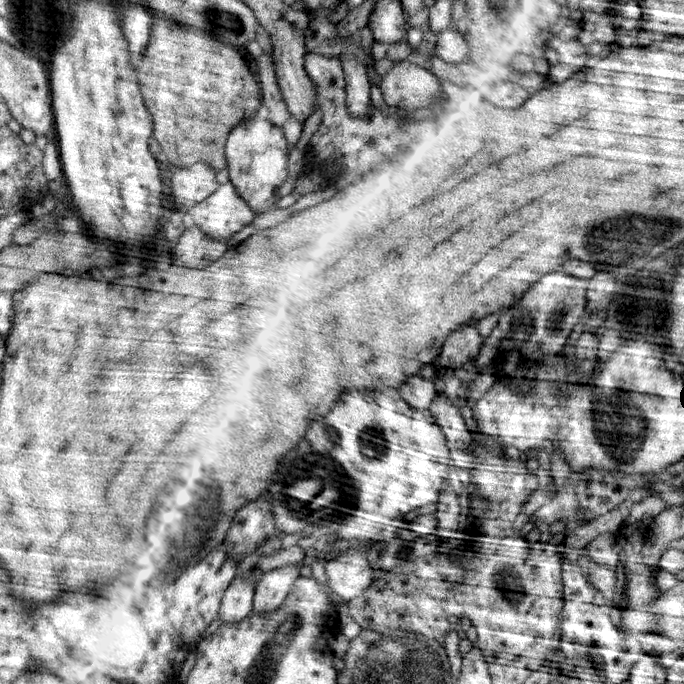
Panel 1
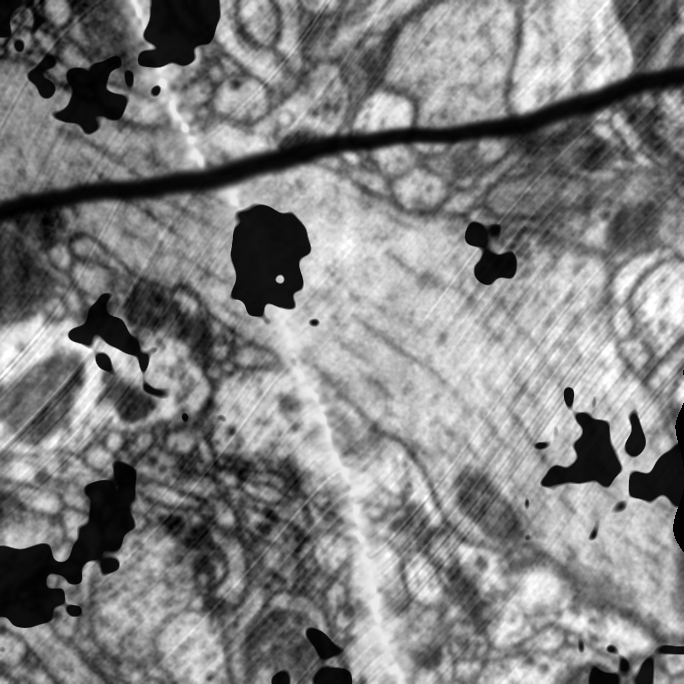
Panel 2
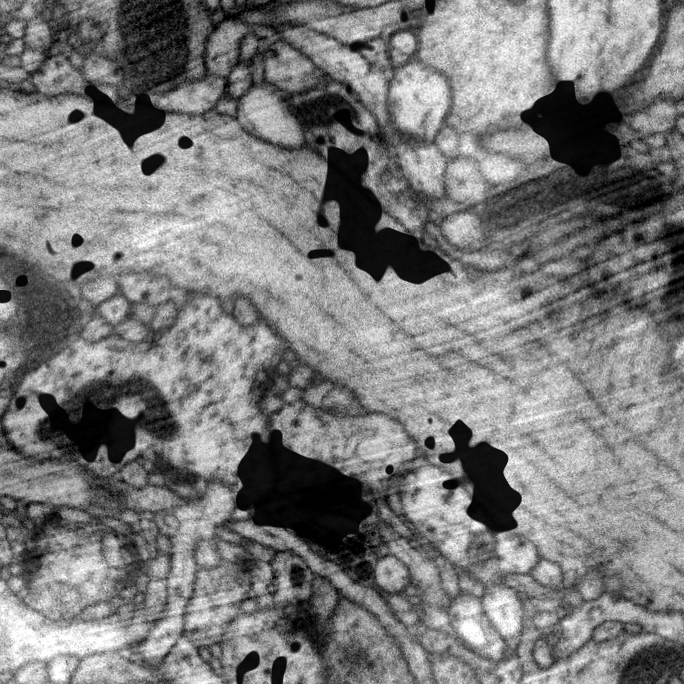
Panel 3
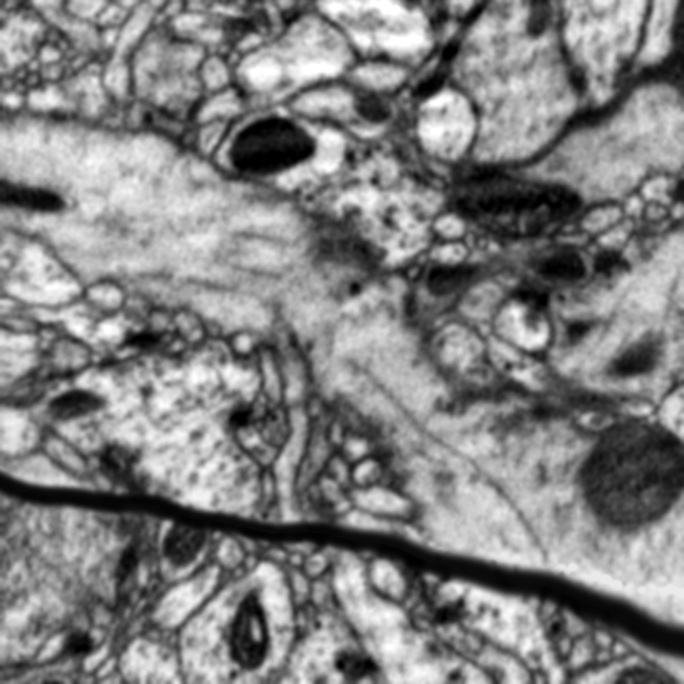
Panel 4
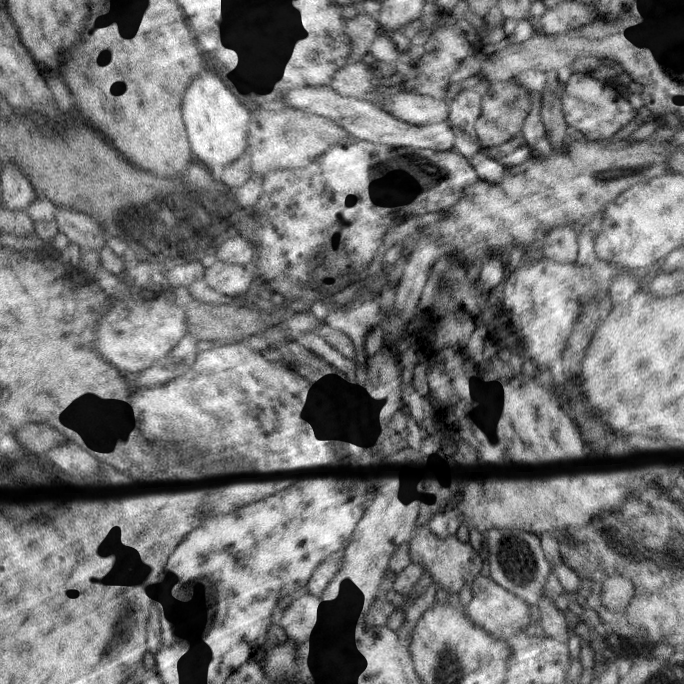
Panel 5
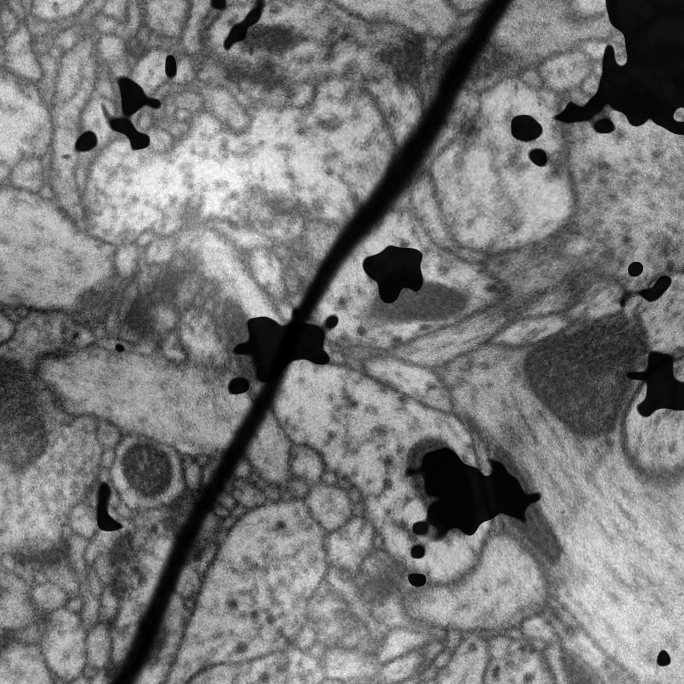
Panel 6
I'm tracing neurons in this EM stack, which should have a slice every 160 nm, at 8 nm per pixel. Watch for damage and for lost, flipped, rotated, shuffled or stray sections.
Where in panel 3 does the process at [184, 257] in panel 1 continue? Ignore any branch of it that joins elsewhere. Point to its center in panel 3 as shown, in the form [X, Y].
[464, 230]

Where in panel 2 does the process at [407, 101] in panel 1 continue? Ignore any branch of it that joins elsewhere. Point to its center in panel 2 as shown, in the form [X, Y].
[243, 100]

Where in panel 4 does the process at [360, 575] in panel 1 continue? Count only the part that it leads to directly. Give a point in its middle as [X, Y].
[386, 577]

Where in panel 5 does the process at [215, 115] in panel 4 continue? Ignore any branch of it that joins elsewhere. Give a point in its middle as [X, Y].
[365, 122]

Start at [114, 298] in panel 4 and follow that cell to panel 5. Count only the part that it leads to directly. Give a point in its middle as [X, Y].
[560, 243]

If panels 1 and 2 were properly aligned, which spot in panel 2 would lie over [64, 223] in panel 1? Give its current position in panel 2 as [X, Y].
[598, 160]

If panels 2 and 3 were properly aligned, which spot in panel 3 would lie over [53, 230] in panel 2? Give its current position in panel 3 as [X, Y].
[101, 277]

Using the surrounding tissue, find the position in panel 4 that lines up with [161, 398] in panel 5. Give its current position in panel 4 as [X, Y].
[502, 384]

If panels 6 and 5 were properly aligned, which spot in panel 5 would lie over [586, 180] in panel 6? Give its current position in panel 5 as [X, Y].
[66, 331]

